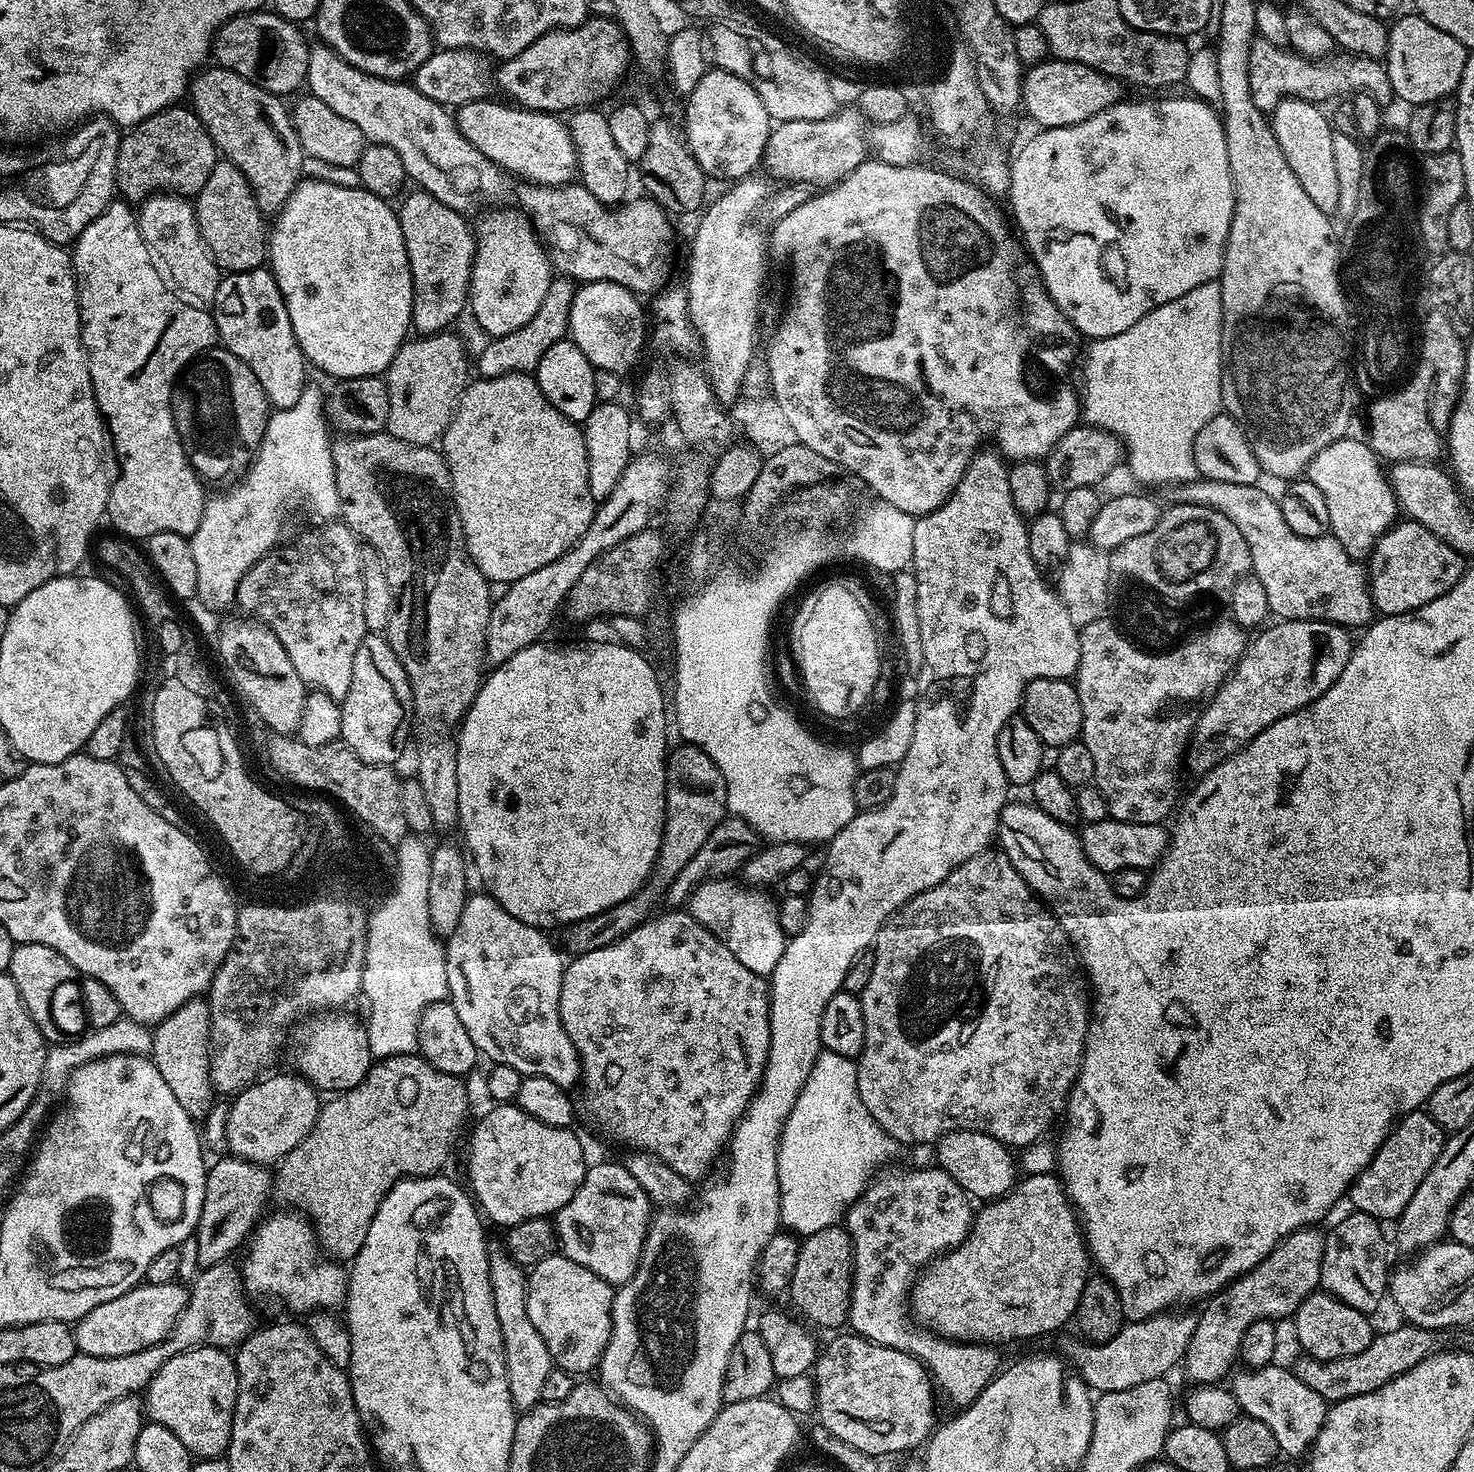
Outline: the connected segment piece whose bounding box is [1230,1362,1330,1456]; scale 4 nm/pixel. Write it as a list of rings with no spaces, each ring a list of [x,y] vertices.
[[[1273,1362],[1267,1364],[1264,1368],[1255,1370],[1243,1370],[1244,1372],[1233,1371],[1230,1379],[1230,1391],[1238,1402],[1241,1413],[1250,1418],[1254,1418],[1258,1422],[1266,1422],[1266,1427],[1270,1430],[1270,1434],[1274,1434],[1274,1442],[1277,1449],[1281,1453],[1284,1452],[1288,1456],[1300,1456],[1311,1449],[1312,1444],[1318,1438],[1318,1434],[1324,1425],[1324,1419],[1330,1407],[1329,1401],[1323,1400],[1318,1393],[1310,1390],[1310,1386],[1306,1386],[1300,1381],[1291,1367],[1279,1368],[1279,1363]]]

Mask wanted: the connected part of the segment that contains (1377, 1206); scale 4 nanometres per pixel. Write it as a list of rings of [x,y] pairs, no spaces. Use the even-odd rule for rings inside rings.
[[[1427,1111],[1406,1112],[1395,1121],[1382,1146],[1368,1163],[1368,1167],[1360,1171],[1360,1175],[1352,1181],[1346,1196],[1352,1199],[1351,1207],[1357,1212],[1365,1212],[1381,1222],[1399,1220],[1402,1210],[1410,1206],[1410,1198],[1414,1198],[1414,1190],[1422,1186],[1422,1178],[1430,1174],[1430,1166],[1438,1162],[1438,1154],[1442,1154],[1446,1133],[1434,1122]]]

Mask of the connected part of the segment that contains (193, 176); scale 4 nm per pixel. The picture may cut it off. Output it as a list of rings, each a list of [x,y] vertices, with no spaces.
[[[188,106],[180,107],[164,108],[140,124],[131,125],[121,135],[120,149],[116,159],[116,192],[125,201],[143,202],[149,196],[157,194],[175,194],[192,198],[202,190],[202,186],[206,186],[206,178],[210,178],[210,170],[214,170],[218,162],[218,149],[195,111]]]

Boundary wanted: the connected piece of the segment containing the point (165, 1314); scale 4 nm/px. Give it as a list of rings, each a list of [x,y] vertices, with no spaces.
[[[141,1282],[126,1294],[110,1298],[110,1302],[102,1302],[102,1306],[94,1306],[90,1314],[75,1321],[77,1353],[98,1358],[118,1358],[122,1354],[134,1354],[134,1350],[146,1350],[170,1334],[187,1301],[188,1288],[183,1283]]]

